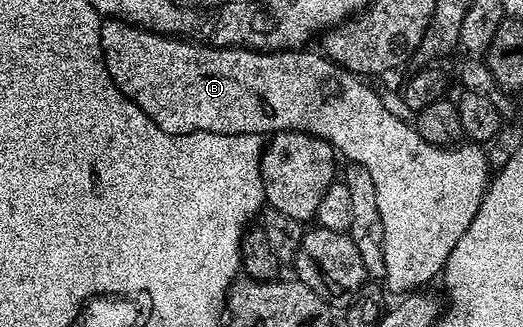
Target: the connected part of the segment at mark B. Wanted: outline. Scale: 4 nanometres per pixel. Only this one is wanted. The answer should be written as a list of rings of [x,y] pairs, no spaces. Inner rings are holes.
[[[106,19],[101,25],[101,49],[105,69],[125,97],[159,130],[167,134],[214,132],[215,134],[255,134],[306,132],[326,140],[346,161],[367,166],[375,181],[379,218],[383,218],[384,283],[401,290],[417,290],[445,271],[445,263],[459,238],[471,226],[489,186],[491,169],[486,153],[465,142],[460,146],[437,148],[417,132],[412,123],[404,124],[368,88],[362,77],[325,59],[320,51],[254,52],[252,48],[214,48],[189,38],[162,36],[146,32],[122,20]]]

